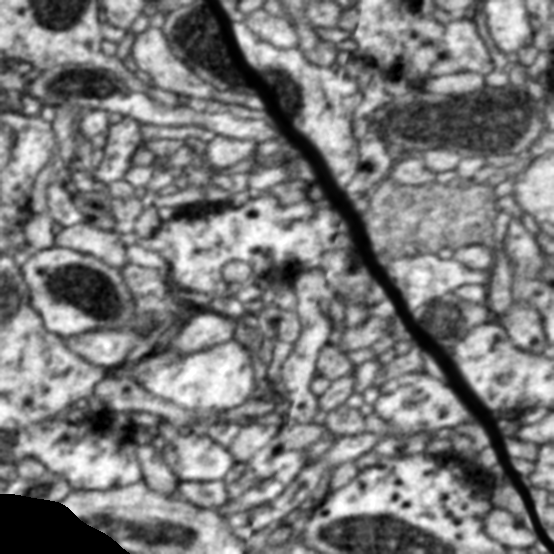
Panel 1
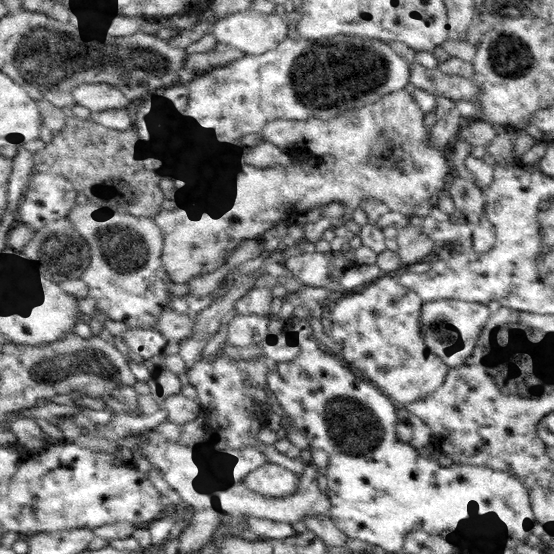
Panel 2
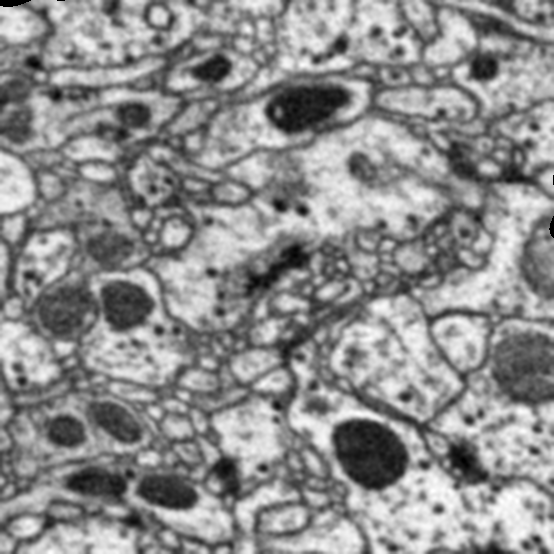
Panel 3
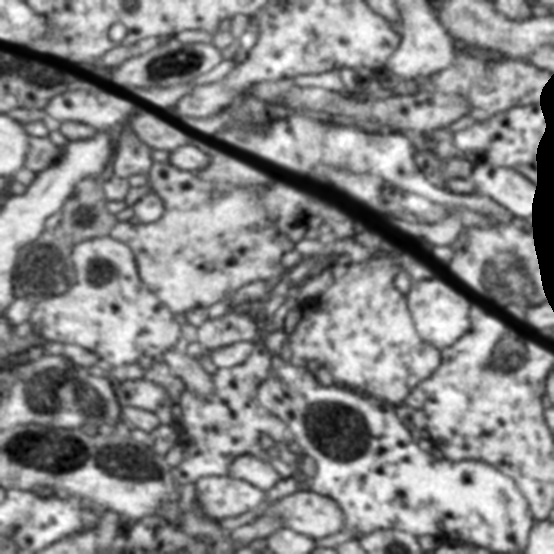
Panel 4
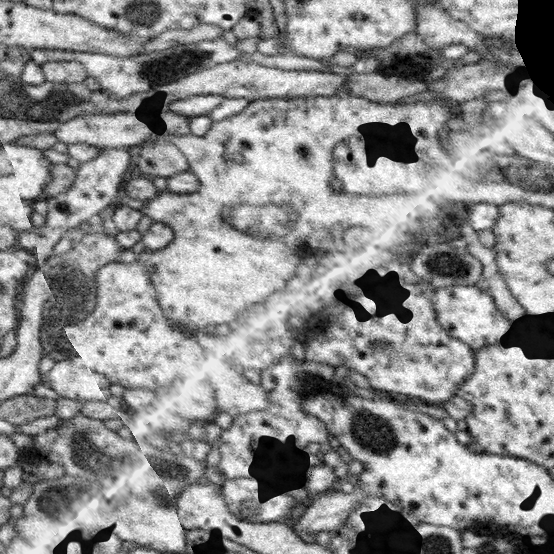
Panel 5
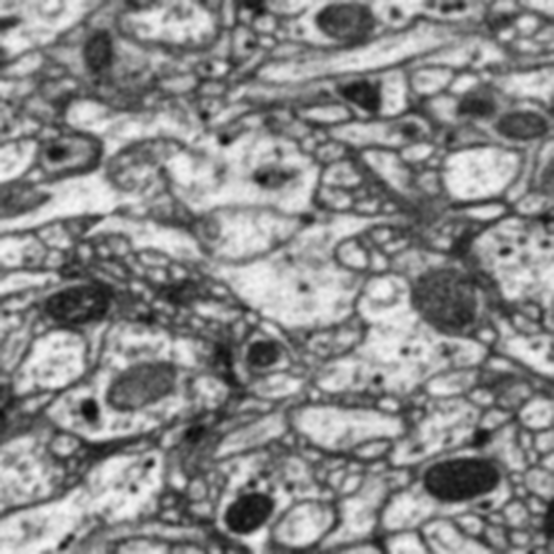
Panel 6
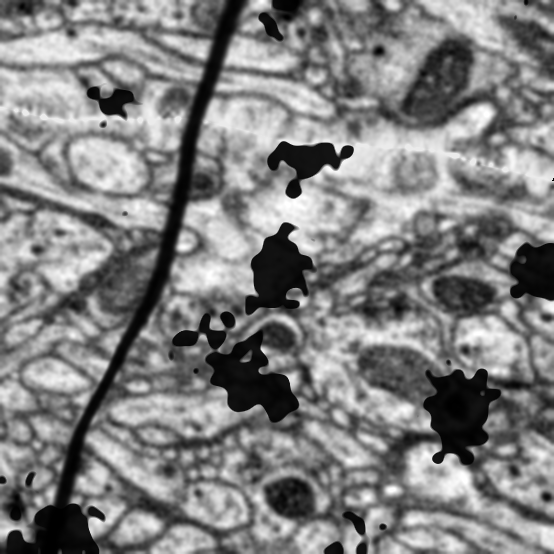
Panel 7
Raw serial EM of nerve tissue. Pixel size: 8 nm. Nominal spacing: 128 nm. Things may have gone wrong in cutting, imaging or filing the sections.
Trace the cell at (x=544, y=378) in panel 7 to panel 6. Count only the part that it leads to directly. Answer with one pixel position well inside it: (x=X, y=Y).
(x=13, y=347)

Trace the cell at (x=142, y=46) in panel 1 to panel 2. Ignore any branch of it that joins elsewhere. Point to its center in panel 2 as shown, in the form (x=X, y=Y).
(x=353, y=157)

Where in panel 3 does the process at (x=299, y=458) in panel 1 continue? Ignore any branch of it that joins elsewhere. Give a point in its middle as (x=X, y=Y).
(x=275, y=492)

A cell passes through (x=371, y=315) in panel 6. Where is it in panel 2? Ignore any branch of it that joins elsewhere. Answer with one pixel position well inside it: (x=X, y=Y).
(x=127, y=279)

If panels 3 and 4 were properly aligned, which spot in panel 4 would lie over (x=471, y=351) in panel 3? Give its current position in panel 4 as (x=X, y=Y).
(x=441, y=326)

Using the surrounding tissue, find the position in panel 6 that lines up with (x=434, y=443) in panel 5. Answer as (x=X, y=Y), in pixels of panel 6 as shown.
(x=103, y=482)

